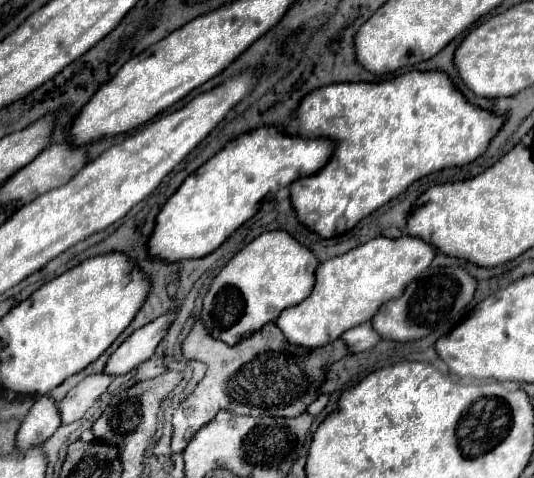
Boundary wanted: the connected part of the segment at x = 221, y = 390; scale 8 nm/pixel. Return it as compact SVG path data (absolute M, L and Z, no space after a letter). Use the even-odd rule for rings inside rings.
M198 321L182 343L182 355L188 361L206 363L208 369L194 393L190 393L172 415L172 453L182 453L190 437L212 421L220 409L250 417L296 417L304 413L304 409L320 395L324 369L348 355L348 349L340 339L314 351L298 347L296 361L296 345L290 345L274 323L264 325L246 341L228 347L226 343L212 339Z

